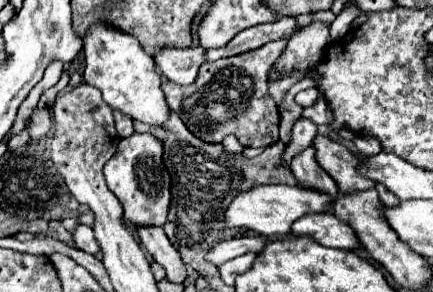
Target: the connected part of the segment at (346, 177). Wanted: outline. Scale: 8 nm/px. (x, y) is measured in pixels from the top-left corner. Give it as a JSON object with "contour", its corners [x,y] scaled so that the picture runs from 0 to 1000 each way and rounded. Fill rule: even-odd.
{"contour":[[[753,466],[725,473],[725,514],[734,562],[776,616],[785,664],[813,651],[850,651],[864,644],[864,623],[827,596],[827,541],[785,486],[771,486]]]}

